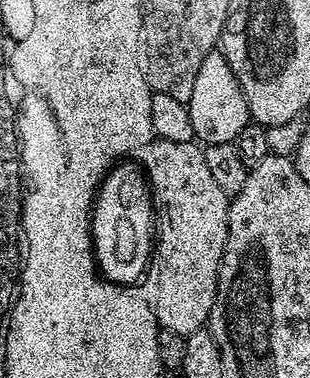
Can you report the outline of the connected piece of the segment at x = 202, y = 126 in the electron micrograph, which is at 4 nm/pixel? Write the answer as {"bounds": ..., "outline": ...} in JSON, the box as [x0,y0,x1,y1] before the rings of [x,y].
{"bounds":[187,49,251,145],"outline":[[[217,49],[203,57],[203,65],[199,65],[199,73],[195,76],[195,89],[191,89],[187,106],[191,113],[194,140],[201,145],[232,143],[235,137],[239,137],[239,132],[251,123],[247,101],[239,89],[239,81],[235,81],[231,65],[227,65]]]}

